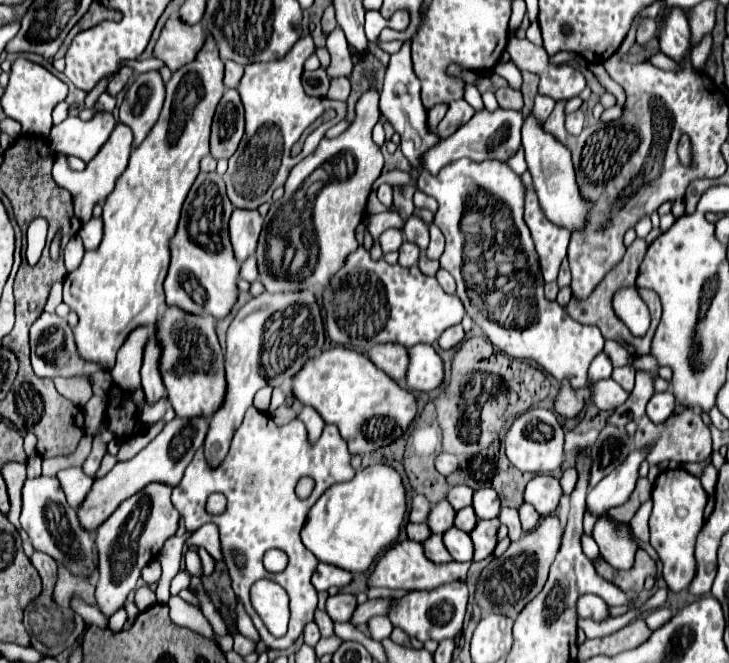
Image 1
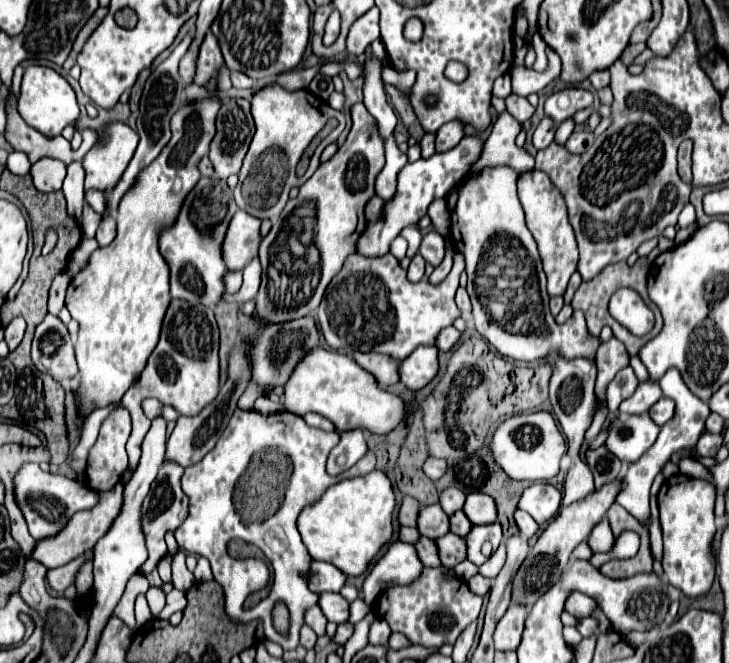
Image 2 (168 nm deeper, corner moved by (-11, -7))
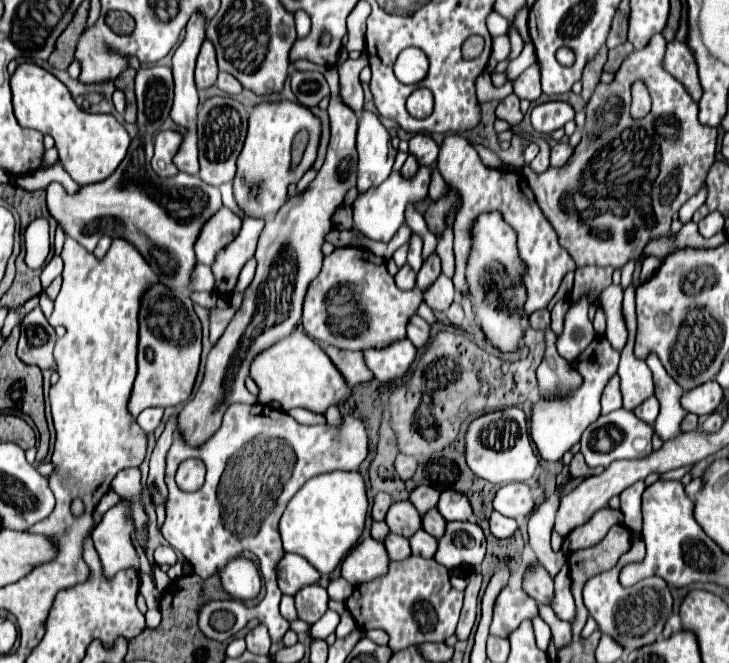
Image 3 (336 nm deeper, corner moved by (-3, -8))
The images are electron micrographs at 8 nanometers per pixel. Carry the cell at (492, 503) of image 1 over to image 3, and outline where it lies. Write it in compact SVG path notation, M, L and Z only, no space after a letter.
M443 490L441 492L441 498L439 498L439 504L437 504L437 510L441 512L441 516L445 520L473 520L475 514L473 514L473 508L471 508L471 502L465 494L461 492L455 492L455 490Z

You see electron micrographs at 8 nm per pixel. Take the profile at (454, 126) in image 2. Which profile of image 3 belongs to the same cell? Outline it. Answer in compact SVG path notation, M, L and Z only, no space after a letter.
M415 134L411 140L409 140L409 152L417 156L419 164L433 164L437 162L437 154L439 154L439 144L427 136L427 134Z

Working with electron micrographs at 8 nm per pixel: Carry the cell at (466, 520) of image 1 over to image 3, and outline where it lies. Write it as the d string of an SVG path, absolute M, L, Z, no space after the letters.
M433 508L431 512L427 512L427 514L423 516L423 530L429 532L431 536L435 536L435 538L441 538L441 536L445 534L445 526L447 526L447 522L445 522L443 516L437 512L437 508Z

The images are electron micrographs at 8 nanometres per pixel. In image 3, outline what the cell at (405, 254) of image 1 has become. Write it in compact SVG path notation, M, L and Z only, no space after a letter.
M405 264L403 268L399 268L399 272L395 274L395 282L401 290L411 290L415 288L415 272L411 270L409 264Z

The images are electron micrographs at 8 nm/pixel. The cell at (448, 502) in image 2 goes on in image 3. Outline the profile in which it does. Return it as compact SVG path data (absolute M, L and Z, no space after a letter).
M419 486L411 492L411 502L415 504L415 508L419 508L419 512L429 512L431 508L437 506L439 502L439 490L437 488L431 488L431 486Z

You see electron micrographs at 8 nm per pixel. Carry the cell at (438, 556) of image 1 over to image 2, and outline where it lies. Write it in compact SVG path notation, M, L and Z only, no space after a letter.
M419 537L417 543L415 543L415 549L417 549L417 555L419 555L419 561L427 567L439 567L441 561L439 561L439 555L437 555L437 545L433 539L427 539L427 537Z

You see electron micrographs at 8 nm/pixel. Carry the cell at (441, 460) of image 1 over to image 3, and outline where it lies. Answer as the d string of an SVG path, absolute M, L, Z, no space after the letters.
M399 454L399 456L397 456L397 460L395 460L395 470L397 470L397 474L399 474L403 480L411 480L415 468L417 468L417 460L415 460L413 456L407 456L407 454Z

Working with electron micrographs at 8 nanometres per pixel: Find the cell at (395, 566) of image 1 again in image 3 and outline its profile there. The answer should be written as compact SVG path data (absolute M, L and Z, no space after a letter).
M365 534L363 540L359 540L357 548L353 548L351 554L347 554L347 558L343 560L341 576L357 586L385 576L389 572L389 564L391 558L385 544Z

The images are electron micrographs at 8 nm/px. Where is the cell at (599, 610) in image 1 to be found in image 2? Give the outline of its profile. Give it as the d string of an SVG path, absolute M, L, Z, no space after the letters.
M573 591L569 597L567 597L567 603L565 603L565 611L575 615L575 617L589 617L593 613L593 609L597 609L595 601L589 599L587 595L579 593L579 591Z

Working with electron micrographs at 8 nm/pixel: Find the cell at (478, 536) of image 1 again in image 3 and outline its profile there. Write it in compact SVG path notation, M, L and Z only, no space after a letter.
M447 522L447 532L439 540L439 552L435 554L435 560L449 570L459 568L463 572L475 572L481 568L481 562L485 558L485 534L477 522Z

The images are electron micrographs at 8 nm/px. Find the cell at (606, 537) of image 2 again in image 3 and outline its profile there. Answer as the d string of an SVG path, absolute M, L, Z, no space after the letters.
M603 508L599 512L595 512L583 526L579 526L577 530L573 530L567 540L563 542L563 552L575 552L575 550L583 550L583 548L591 548L595 544L599 544L605 534L609 532L609 528L613 524L621 524L623 522L623 514L619 510L613 508Z

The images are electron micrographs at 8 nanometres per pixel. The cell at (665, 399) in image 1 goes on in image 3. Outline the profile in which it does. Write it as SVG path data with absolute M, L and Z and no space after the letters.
M655 396L647 398L639 408L635 408L635 416L639 416L647 424L653 424L655 418L659 416L659 400Z

